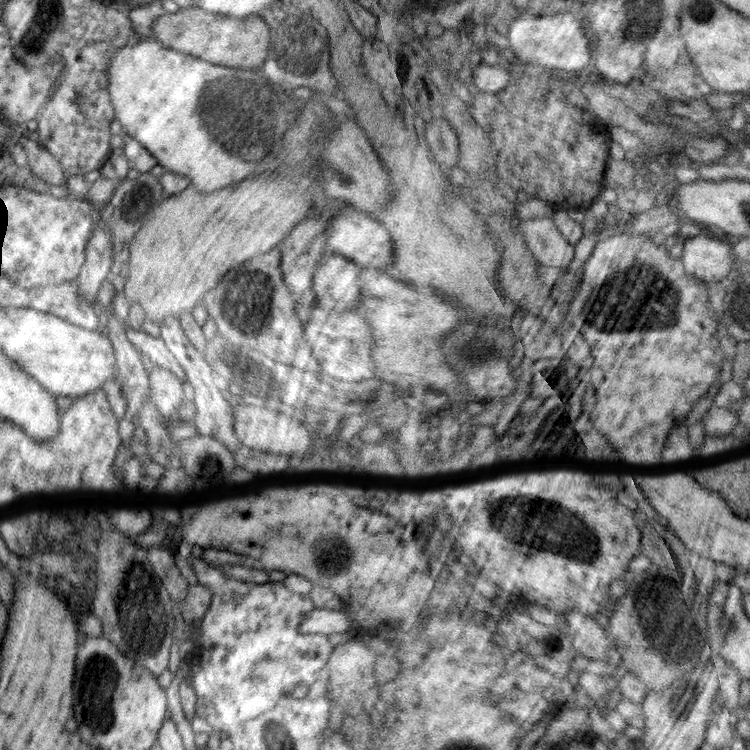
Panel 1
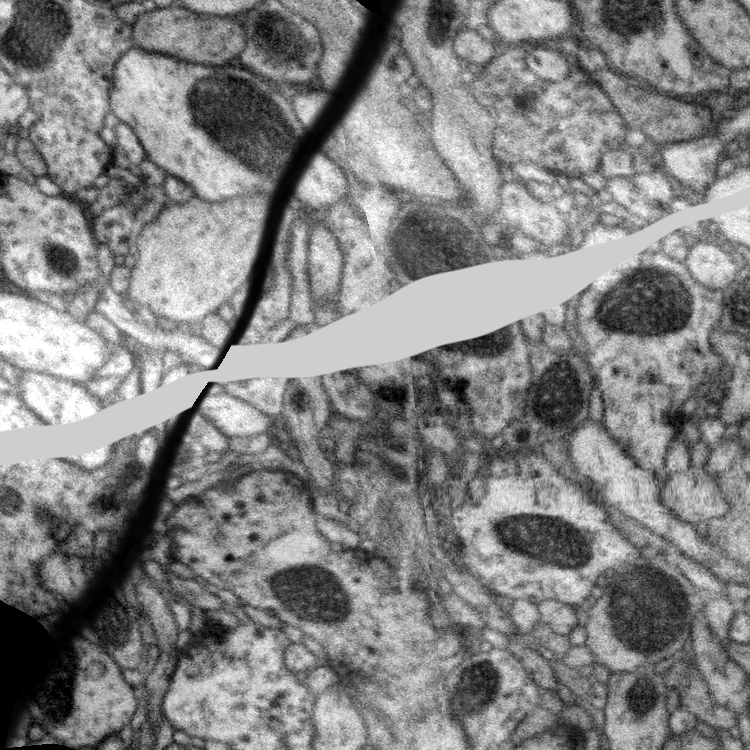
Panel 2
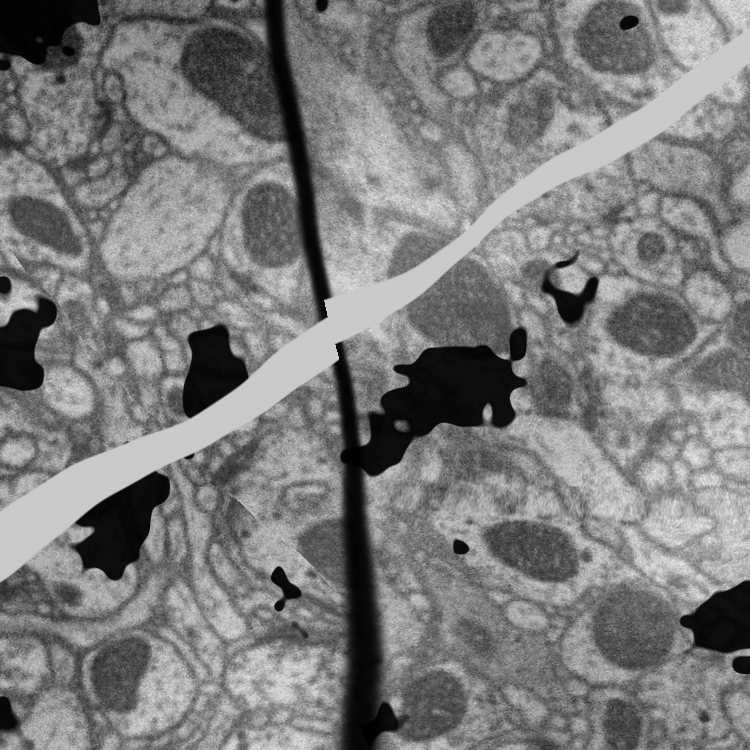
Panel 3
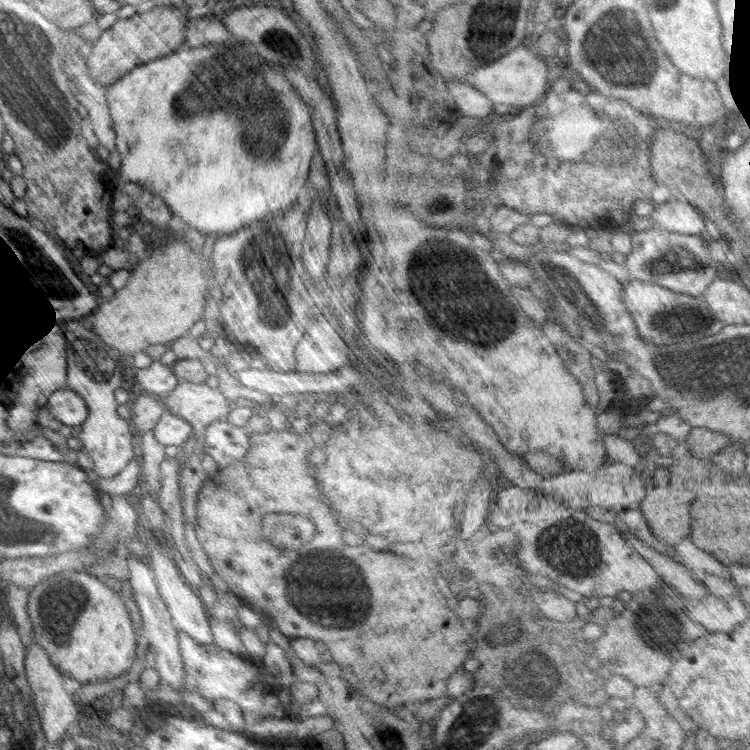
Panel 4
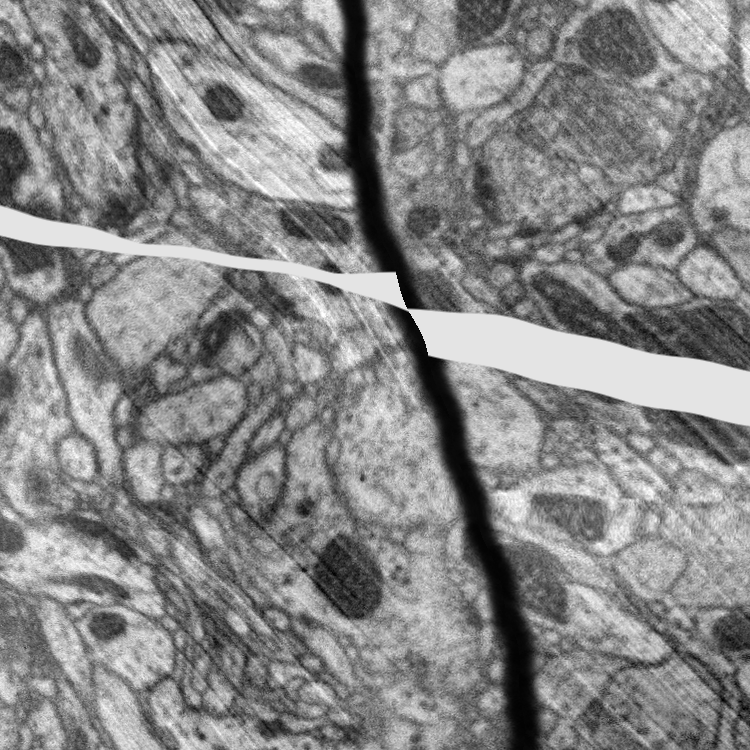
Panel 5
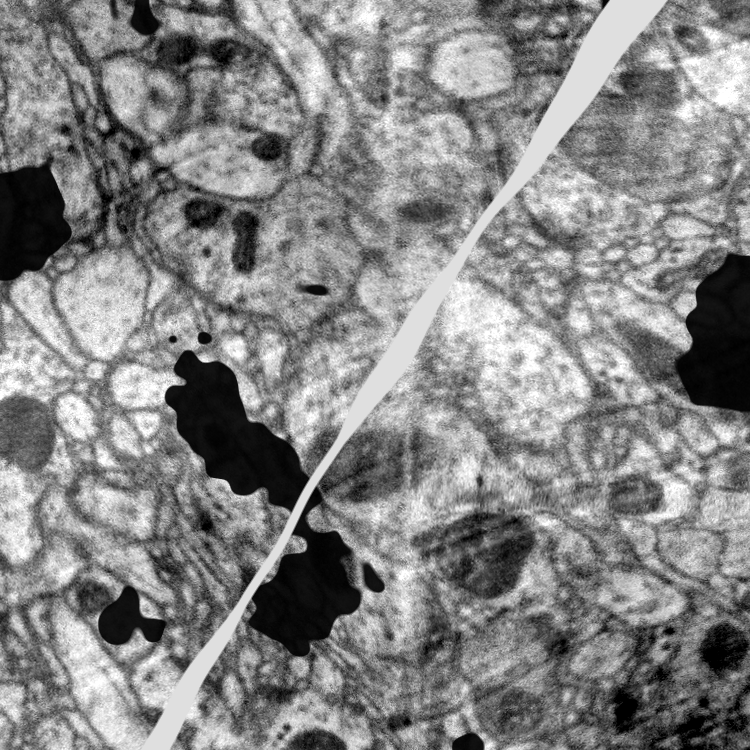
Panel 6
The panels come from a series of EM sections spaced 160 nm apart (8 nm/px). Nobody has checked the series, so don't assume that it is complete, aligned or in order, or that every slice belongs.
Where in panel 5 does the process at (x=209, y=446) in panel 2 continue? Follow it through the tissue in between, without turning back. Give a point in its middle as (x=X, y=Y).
(x=261, y=485)

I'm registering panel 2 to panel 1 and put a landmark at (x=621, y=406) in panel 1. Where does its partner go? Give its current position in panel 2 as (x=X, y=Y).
(x=627, y=413)

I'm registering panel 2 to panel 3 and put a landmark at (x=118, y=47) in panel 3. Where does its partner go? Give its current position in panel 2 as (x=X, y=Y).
(x=126, y=89)

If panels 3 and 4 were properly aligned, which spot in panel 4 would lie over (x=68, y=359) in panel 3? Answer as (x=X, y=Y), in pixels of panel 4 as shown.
(x=63, y=374)

